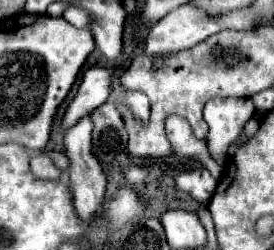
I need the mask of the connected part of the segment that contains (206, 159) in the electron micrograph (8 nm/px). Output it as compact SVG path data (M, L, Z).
M169 116L167 122L165 122L165 128L167 128L167 137L171 140L171 144L173 144L173 148L175 148L175 152L177 152L179 156L195 156L197 160L201 160L205 166L211 168L209 172L213 174L215 180L221 178L223 166L217 164L217 162L211 158L205 142L193 138L191 128L189 128L189 124L183 122L183 118L179 118L179 116Z

